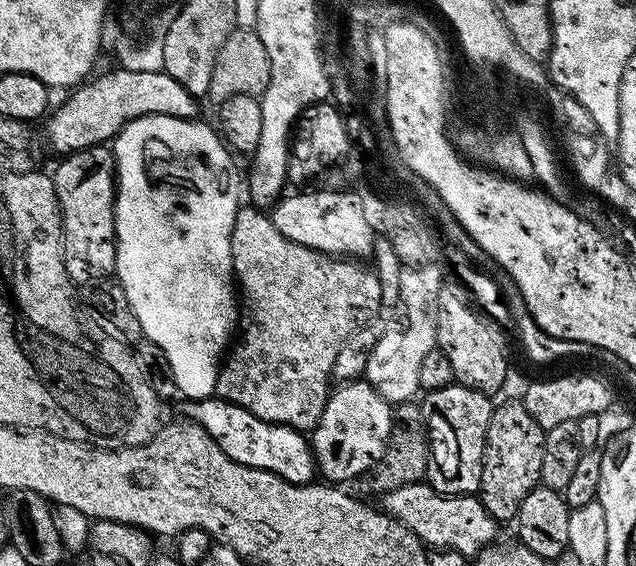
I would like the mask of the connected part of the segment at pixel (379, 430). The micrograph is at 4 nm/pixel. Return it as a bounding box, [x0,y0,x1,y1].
[312,379,393,486]

